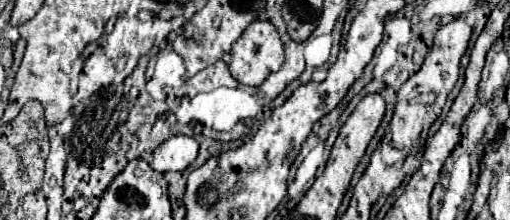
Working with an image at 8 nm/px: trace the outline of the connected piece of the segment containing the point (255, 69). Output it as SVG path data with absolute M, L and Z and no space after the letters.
M255 19L245 31L243 35L233 43L231 47L231 61L229 61L229 71L231 75L243 83L243 85L261 85L265 81L265 77L273 71L277 71L283 61L285 61L285 53L283 53L283 43L279 39L277 29L269 23L269 21L261 21Z

